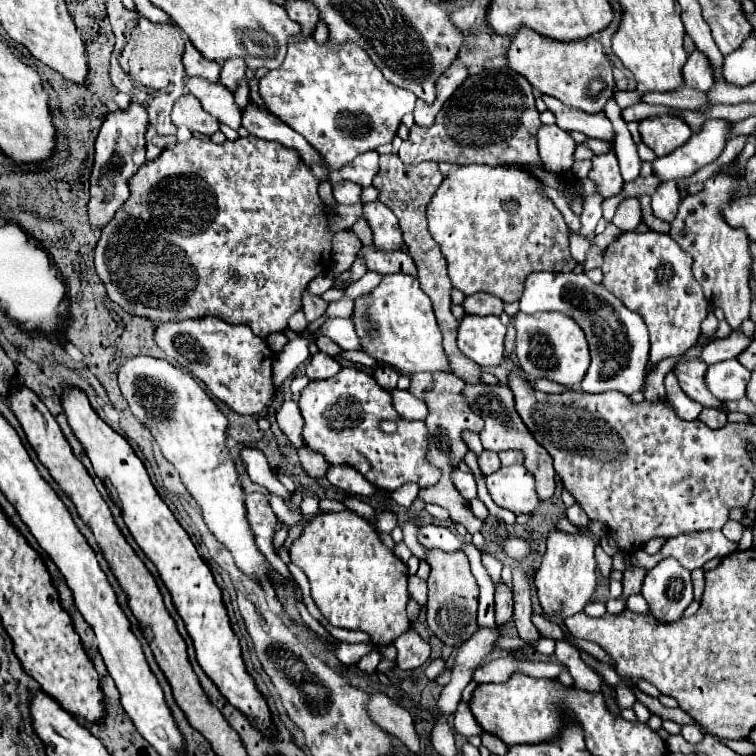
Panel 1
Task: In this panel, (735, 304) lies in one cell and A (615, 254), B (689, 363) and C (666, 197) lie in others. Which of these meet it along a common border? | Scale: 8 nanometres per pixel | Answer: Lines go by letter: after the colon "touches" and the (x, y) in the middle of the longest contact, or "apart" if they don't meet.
A: touches (691, 266)
B: apart
C: touches (676, 212)

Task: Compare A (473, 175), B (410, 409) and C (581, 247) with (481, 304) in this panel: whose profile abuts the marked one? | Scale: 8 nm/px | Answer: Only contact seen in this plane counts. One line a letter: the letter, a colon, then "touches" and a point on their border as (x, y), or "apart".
A: touches (486, 293)
B: apart
C: apart

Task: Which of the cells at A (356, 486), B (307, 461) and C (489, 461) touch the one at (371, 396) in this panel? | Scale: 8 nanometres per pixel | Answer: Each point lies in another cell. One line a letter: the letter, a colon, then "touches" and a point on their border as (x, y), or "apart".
A: touches (356, 471)
B: touches (319, 452)
C: apart

